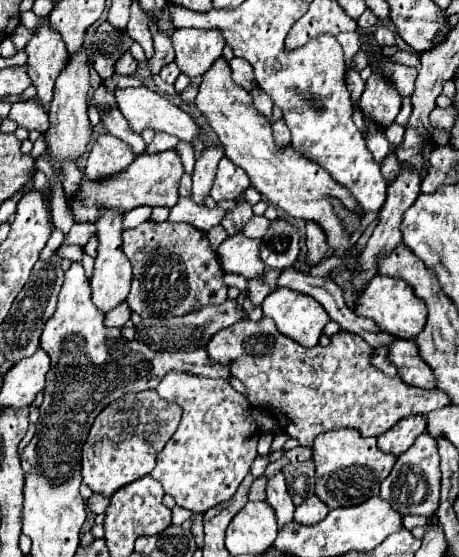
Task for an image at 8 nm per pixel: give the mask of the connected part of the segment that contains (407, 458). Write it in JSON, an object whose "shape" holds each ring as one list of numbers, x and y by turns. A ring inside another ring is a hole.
{"shape":[[421,434,415,440,415,444,397,458,391,474,381,482,381,498,389,502,399,514,431,516,439,506,439,484,441,484,441,470,439,470,437,442,427,434]]}

